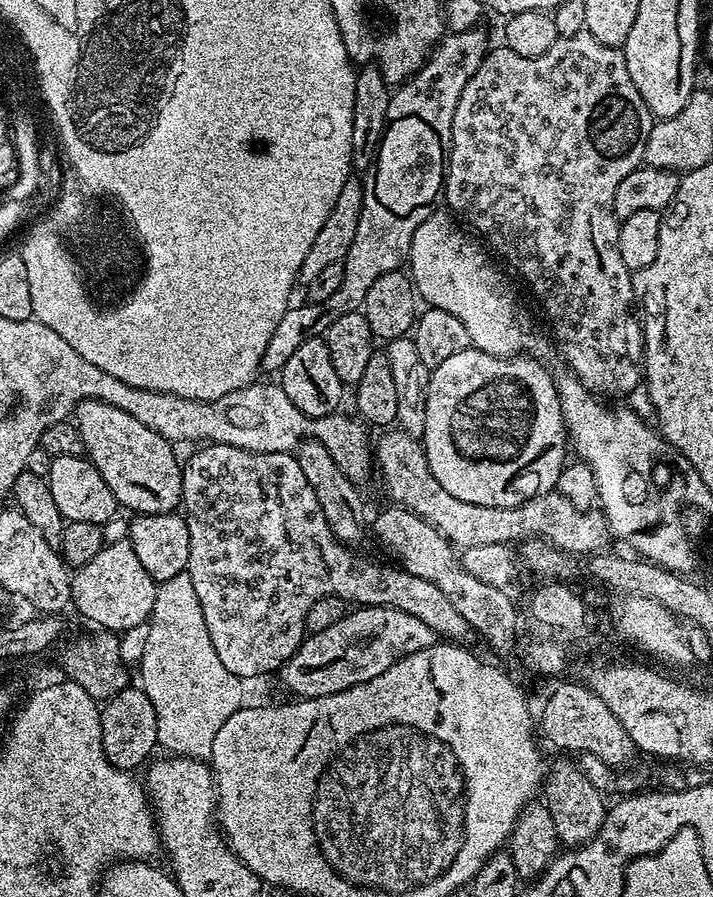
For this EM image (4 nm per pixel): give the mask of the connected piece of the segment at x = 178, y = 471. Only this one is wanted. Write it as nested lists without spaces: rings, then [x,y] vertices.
[[[83,400],[77,404],[74,423],[84,443],[87,459],[92,461],[98,474],[102,474],[121,509],[129,508],[129,513],[141,516],[166,516],[181,507],[182,464],[179,459],[176,461],[173,441],[162,438],[162,434],[150,430],[150,426],[142,426],[142,422],[126,414],[126,410],[118,410],[118,406],[110,406],[101,400]]]

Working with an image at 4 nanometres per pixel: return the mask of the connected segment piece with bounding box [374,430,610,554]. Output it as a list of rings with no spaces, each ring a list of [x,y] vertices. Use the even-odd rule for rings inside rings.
[[[388,430],[385,432],[388,433],[377,444],[375,441],[374,464],[375,467],[380,467],[380,480],[384,483],[384,492],[392,499],[389,501],[393,505],[407,508],[424,519],[426,523],[432,524],[457,549],[463,550],[468,547],[493,545],[494,543],[512,546],[517,543],[515,540],[527,542],[533,538],[543,540],[567,554],[575,554],[574,552],[600,554],[607,549],[604,547],[608,544],[608,538],[610,539],[610,527],[603,511],[585,510],[574,506],[574,502],[570,502],[570,498],[566,498],[555,490],[530,498],[518,506],[506,506],[505,508],[478,506],[474,502],[462,502],[458,498],[454,498],[454,494],[442,490],[438,478],[434,478],[434,474],[430,470],[430,462],[426,458],[423,443],[419,439],[401,430]]]

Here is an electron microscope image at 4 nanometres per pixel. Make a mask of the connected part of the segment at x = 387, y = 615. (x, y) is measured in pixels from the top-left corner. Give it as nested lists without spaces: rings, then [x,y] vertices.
[[[356,606],[344,617],[321,633],[309,635],[300,649],[278,670],[278,677],[293,692],[293,697],[317,700],[342,690],[350,690],[362,682],[378,678],[394,662],[418,650],[426,650],[438,643],[438,637],[426,622],[406,614],[406,610],[382,606]]]

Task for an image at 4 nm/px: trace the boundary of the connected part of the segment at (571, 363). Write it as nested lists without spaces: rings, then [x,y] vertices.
[[[585,30],[585,31],[582,31],[582,32],[579,32],[579,33],[578,33],[578,34],[574,34],[574,35],[573,35],[573,36],[562,36],[562,37],[559,37],[559,38],[557,38],[557,40],[556,40],[556,41],[555,41],[555,42],[554,42],[554,46],[550,46],[550,50],[546,50],[546,54],[540,54],[540,55],[539,55],[539,56],[538,56],[538,58],[522,58],[522,54],[514,54],[514,50],[510,50],[510,49],[509,49],[509,48],[507,48],[507,46],[499,46],[499,47],[500,47],[500,48],[496,48],[496,47],[493,47],[493,48],[492,48],[492,49],[491,49],[491,51],[489,51],[489,53],[488,53],[488,55],[487,55],[487,56],[485,56],[485,57],[484,57],[484,61],[483,61],[483,62],[482,62],[482,66],[478,66],[478,70],[477,70],[477,71],[476,71],[476,73],[475,73],[475,74],[474,74],[474,78],[470,78],[470,82],[466,82],[466,90],[462,90],[462,98],[458,98],[458,110],[454,110],[454,122],[453,122],[453,123],[452,123],[452,146],[451,146],[451,148],[449,148],[449,150],[448,150],[448,154],[447,154],[447,157],[446,157],[446,175],[445,175],[445,178],[444,178],[444,186],[443,186],[443,189],[442,189],[442,196],[443,196],[443,199],[445,199],[445,198],[446,198],[446,199],[448,199],[448,204],[449,204],[449,206],[450,206],[450,207],[452,207],[452,208],[451,208],[451,211],[452,211],[452,212],[453,212],[453,213],[455,213],[455,215],[456,215],[456,216],[458,216],[458,215],[459,215],[459,214],[461,214],[461,213],[462,213],[462,212],[464,212],[464,215],[465,215],[465,219],[469,219],[469,220],[472,220],[472,224],[475,224],[475,225],[476,225],[476,226],[477,226],[477,227],[478,227],[478,228],[480,228],[480,230],[481,230],[481,231],[483,231],[483,232],[486,232],[486,233],[488,233],[488,237],[489,237],[489,239],[491,239],[491,240],[492,240],[492,244],[496,244],[496,248],[500,248],[500,252],[504,252],[504,256],[508,256],[508,260],[512,260],[512,264],[516,264],[516,268],[520,268],[520,272],[524,272],[524,276],[528,276],[528,280],[532,280],[532,288],[536,288],[536,292],[540,292],[540,296],[544,296],[544,300],[547,300],[547,306],[548,306],[548,312],[549,312],[549,316],[551,316],[551,318],[552,318],[552,323],[554,323],[554,325],[555,325],[555,327],[554,327],[554,329],[553,329],[553,330],[552,330],[552,331],[551,331],[551,332],[550,332],[550,336],[551,336],[551,338],[554,338],[554,339],[556,339],[556,348],[557,348],[557,350],[558,350],[558,351],[560,351],[560,352],[561,352],[561,354],[562,354],[562,355],[564,355],[564,360],[565,360],[565,362],[566,362],[566,363],[568,363],[568,364],[565,364],[565,365],[566,365],[566,366],[567,366],[567,369],[568,369],[568,370],[569,370],[569,371],[572,371],[572,372],[573,372],[573,374],[574,374],[574,375],[576,375],[576,376],[577,376],[577,378],[578,378],[578,379],[580,379],[580,380],[581,380],[581,382],[583,382],[583,383],[584,383],[584,385],[585,385],[585,386],[586,386],[586,387],[588,387],[588,390],[589,390],[589,392],[591,392],[591,393],[593,393],[593,394],[601,394],[601,393],[600,393],[600,392],[605,392],[605,394],[606,394],[606,395],[608,395],[608,396],[620,396],[620,395],[621,395],[621,396],[620,396],[620,397],[623,397],[623,396],[624,396],[624,395],[625,395],[625,394],[627,394],[627,393],[630,393],[630,392],[632,392],[632,391],[633,391],[633,390],[634,390],[634,386],[638,386],[638,385],[639,385],[639,384],[641,384],[641,382],[642,382],[642,377],[643,377],[643,375],[644,375],[644,332],[643,332],[643,331],[642,331],[642,324],[641,324],[641,321],[640,321],[640,320],[639,320],[639,319],[638,319],[638,316],[637,316],[637,313],[636,313],[636,316],[635,316],[635,314],[634,314],[634,313],[632,313],[632,304],[633,304],[633,308],[634,308],[634,301],[635,301],[635,300],[636,300],[636,299],[637,299],[637,294],[636,294],[636,290],[635,290],[635,288],[633,288],[633,286],[632,286],[632,277],[633,277],[633,273],[631,273],[631,272],[629,272],[629,270],[628,270],[628,268],[627,268],[627,267],[626,267],[626,265],[624,265],[624,263],[623,263],[623,262],[622,262],[622,254],[618,254],[618,234],[619,234],[619,233],[620,233],[620,221],[619,221],[619,220],[617,220],[617,219],[616,219],[616,211],[615,211],[615,210],[614,210],[614,193],[615,193],[615,192],[616,192],[616,191],[617,191],[617,190],[618,190],[618,185],[620,185],[620,183],[621,183],[621,182],[622,182],[622,178],[626,178],[626,174],[630,174],[630,173],[631,173],[631,172],[633,172],[633,171],[634,171],[634,169],[635,169],[635,168],[638,168],[638,167],[641,167],[641,164],[642,164],[642,161],[643,161],[643,159],[644,159],[644,151],[645,151],[645,150],[646,150],[646,142],[647,142],[647,139],[648,139],[648,138],[649,138],[649,137],[650,137],[650,130],[651,130],[651,128],[652,128],[652,126],[653,126],[653,123],[654,123],[654,117],[653,117],[653,114],[652,114],[652,111],[651,111],[651,110],[650,110],[650,109],[649,109],[649,108],[648,108],[648,107],[647,107],[647,106],[646,106],[646,102],[642,102],[642,94],[638,94],[638,86],[634,86],[634,82],[633,82],[633,81],[632,81],[632,79],[631,79],[631,78],[630,78],[630,70],[626,70],[626,58],[625,58],[625,57],[624,57],[624,54],[623,54],[623,51],[621,51],[621,49],[620,49],[620,48],[615,48],[615,47],[614,47],[614,46],[606,46],[606,45],[605,45],[605,44],[603,44],[603,43],[602,43],[602,42],[598,42],[598,38],[594,38],[594,37],[593,37],[593,36],[591,36],[591,34],[589,34],[589,33],[588,33],[588,31],[587,31],[587,30]]]

